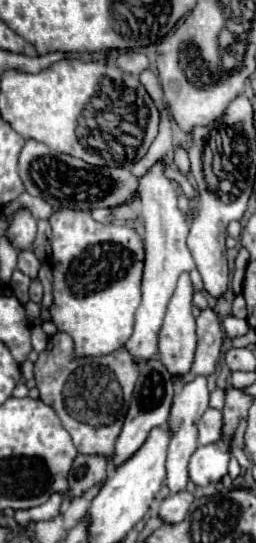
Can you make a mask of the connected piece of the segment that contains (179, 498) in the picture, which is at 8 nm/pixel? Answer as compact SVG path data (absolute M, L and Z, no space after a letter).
M186 490L170 494L168 498L164 498L158 506L158 516L162 518L164 524L178 524L184 520L190 504L192 504L194 496Z

